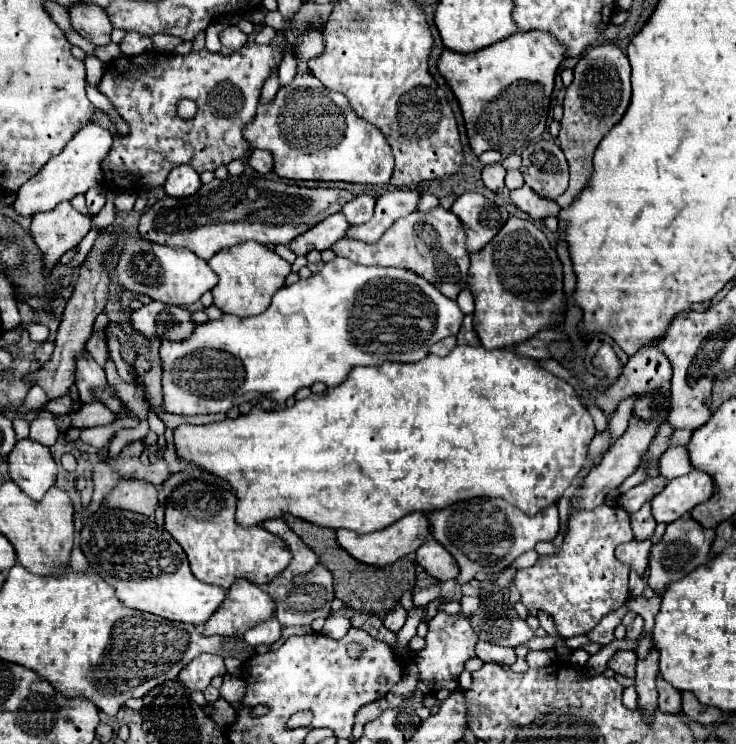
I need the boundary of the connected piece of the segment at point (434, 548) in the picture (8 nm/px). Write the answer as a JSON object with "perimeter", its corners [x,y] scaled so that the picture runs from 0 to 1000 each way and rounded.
{"perimeter":[[[583,723],[569,739],[567,739],[567,758],[580,766],[594,780],[613,780],[621,777],[624,763],[618,750],[588,723]]]}

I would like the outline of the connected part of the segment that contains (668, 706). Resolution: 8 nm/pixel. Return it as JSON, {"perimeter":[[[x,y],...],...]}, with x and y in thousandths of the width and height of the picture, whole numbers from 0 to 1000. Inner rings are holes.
{"perimeter":[[[893,909],[893,930],[895,930],[895,952],[901,957],[925,957],[925,933],[898,909]]]}

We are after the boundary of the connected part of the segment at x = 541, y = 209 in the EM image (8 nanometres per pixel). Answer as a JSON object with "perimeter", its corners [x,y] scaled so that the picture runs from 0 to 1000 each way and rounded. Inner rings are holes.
{"perimeter":[[[711,247],[702,255],[694,255],[694,272],[705,282],[711,282],[721,296],[740,296],[743,290],[757,290],[762,285],[762,280],[754,269],[732,263],[716,247]]]}

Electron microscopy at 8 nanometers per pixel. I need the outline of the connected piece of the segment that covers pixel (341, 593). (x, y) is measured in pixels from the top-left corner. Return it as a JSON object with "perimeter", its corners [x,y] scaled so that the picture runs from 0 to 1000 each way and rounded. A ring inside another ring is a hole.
{"perimeter":[[[385,691],[385,699],[390,702],[390,707],[404,715],[404,720],[428,739],[428,745],[433,747],[433,755],[452,769],[452,790],[455,790],[455,801],[463,804],[471,815],[482,817],[482,820],[493,820],[493,823],[504,823],[504,825],[515,825],[515,831],[520,831],[545,804],[545,798],[556,790],[564,788],[564,758],[553,750],[539,753],[531,761],[520,761],[518,766],[512,761],[501,761],[493,758],[488,753],[482,753],[480,747],[474,747],[455,726],[455,712],[450,710],[436,710],[428,707],[423,702],[414,702],[409,696],[401,696],[395,691]]]}

